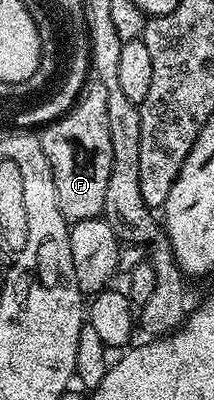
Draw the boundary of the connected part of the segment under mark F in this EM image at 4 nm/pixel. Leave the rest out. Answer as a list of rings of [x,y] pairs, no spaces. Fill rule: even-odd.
[[[91,77],[82,87],[74,105],[62,115],[54,119],[41,131],[42,151],[50,165],[52,180],[56,184],[56,200],[60,204],[60,212],[67,223],[73,224],[89,218],[97,218],[105,208],[105,193],[108,187],[109,172],[112,171],[112,143],[108,130],[107,89],[100,79]]]

